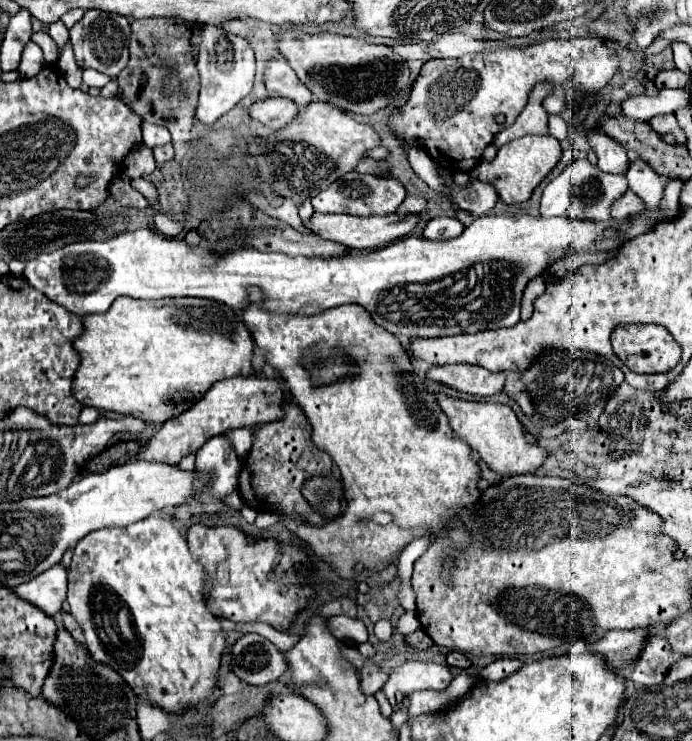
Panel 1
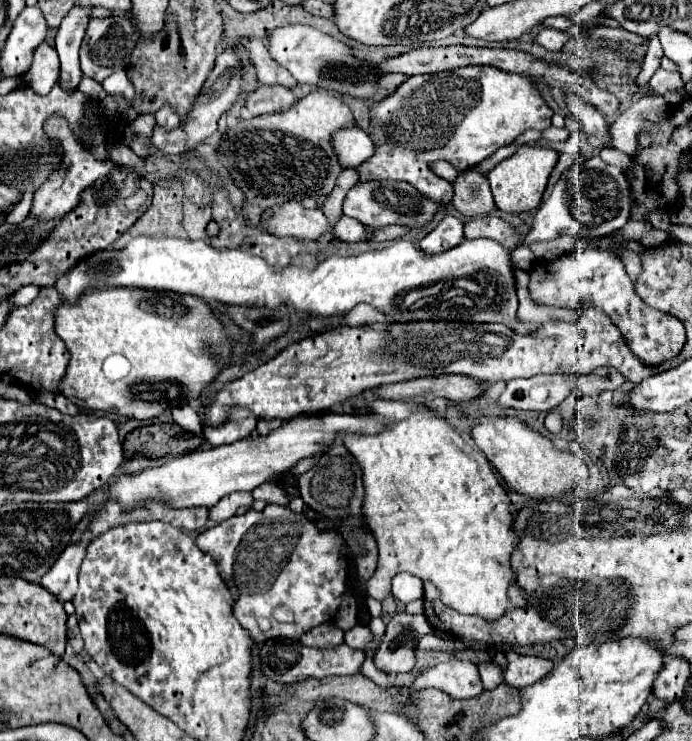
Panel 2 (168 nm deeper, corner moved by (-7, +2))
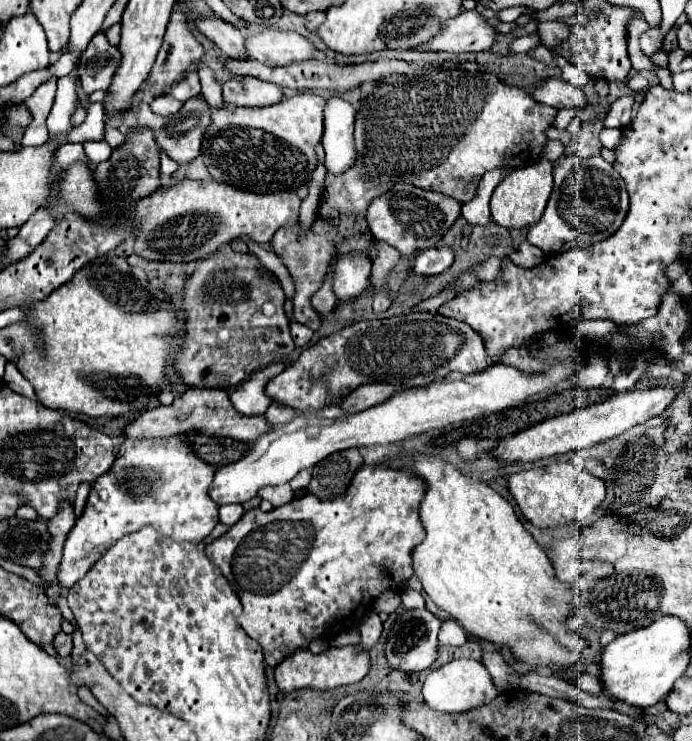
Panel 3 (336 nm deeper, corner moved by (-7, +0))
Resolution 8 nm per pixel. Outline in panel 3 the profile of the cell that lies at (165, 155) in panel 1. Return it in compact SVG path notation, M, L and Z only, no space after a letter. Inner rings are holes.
M193 97L189 99L179 113L175 115L169 115L169 117L161 117L161 115L155 115L147 103L141 103L141 107L135 111L135 109L129 109L129 111L121 111L119 115L107 115L105 117L105 123L109 127L115 127L115 129L131 129L131 127L143 127L143 129L149 129L153 131L155 135L155 141L157 145L177 163L189 163L193 161L195 157L201 155L201 141L203 141L203 135L205 135L205 129L207 125L211 125L211 111L213 107L203 99L203 97Z

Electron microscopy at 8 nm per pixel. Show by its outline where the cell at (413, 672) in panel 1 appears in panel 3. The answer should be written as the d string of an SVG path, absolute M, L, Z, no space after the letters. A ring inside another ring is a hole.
M453 659L451 663L431 671L423 683L423 699L435 711L467 711L497 697L497 689L485 665L475 659Z

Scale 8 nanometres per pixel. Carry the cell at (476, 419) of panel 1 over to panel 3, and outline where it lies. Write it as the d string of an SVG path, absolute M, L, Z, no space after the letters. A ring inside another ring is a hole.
M559 461L545 467L511 473L507 475L507 485L521 513L537 527L555 527L567 521L589 519L597 511L597 507L601 507L605 497L605 483L599 477L587 471L577 471L573 463Z

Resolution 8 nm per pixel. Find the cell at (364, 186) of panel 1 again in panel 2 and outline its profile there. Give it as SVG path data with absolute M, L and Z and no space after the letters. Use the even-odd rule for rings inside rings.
M367 181L367 183L357 183L345 197L343 201L343 213L347 217L359 219L359 223L367 223L367 227L379 229L387 225L403 225L409 229L425 227L433 221L435 213L445 209L445 203L435 203L421 195L415 187L411 187L405 181Z

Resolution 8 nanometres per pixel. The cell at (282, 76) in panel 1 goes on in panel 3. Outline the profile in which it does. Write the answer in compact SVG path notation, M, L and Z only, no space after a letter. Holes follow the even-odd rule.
M203 17L197 21L197 27L223 51L223 55L233 59L249 59L245 49L245 35L237 27L223 23L217 17Z

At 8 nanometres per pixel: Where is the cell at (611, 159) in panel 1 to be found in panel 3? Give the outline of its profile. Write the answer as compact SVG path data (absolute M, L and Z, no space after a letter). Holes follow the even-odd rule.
M551 77L547 79L541 87L535 89L535 93L531 95L535 101L551 105L555 109L577 109L583 111L587 107L587 97L581 89L573 87L571 83L561 81L559 77Z

